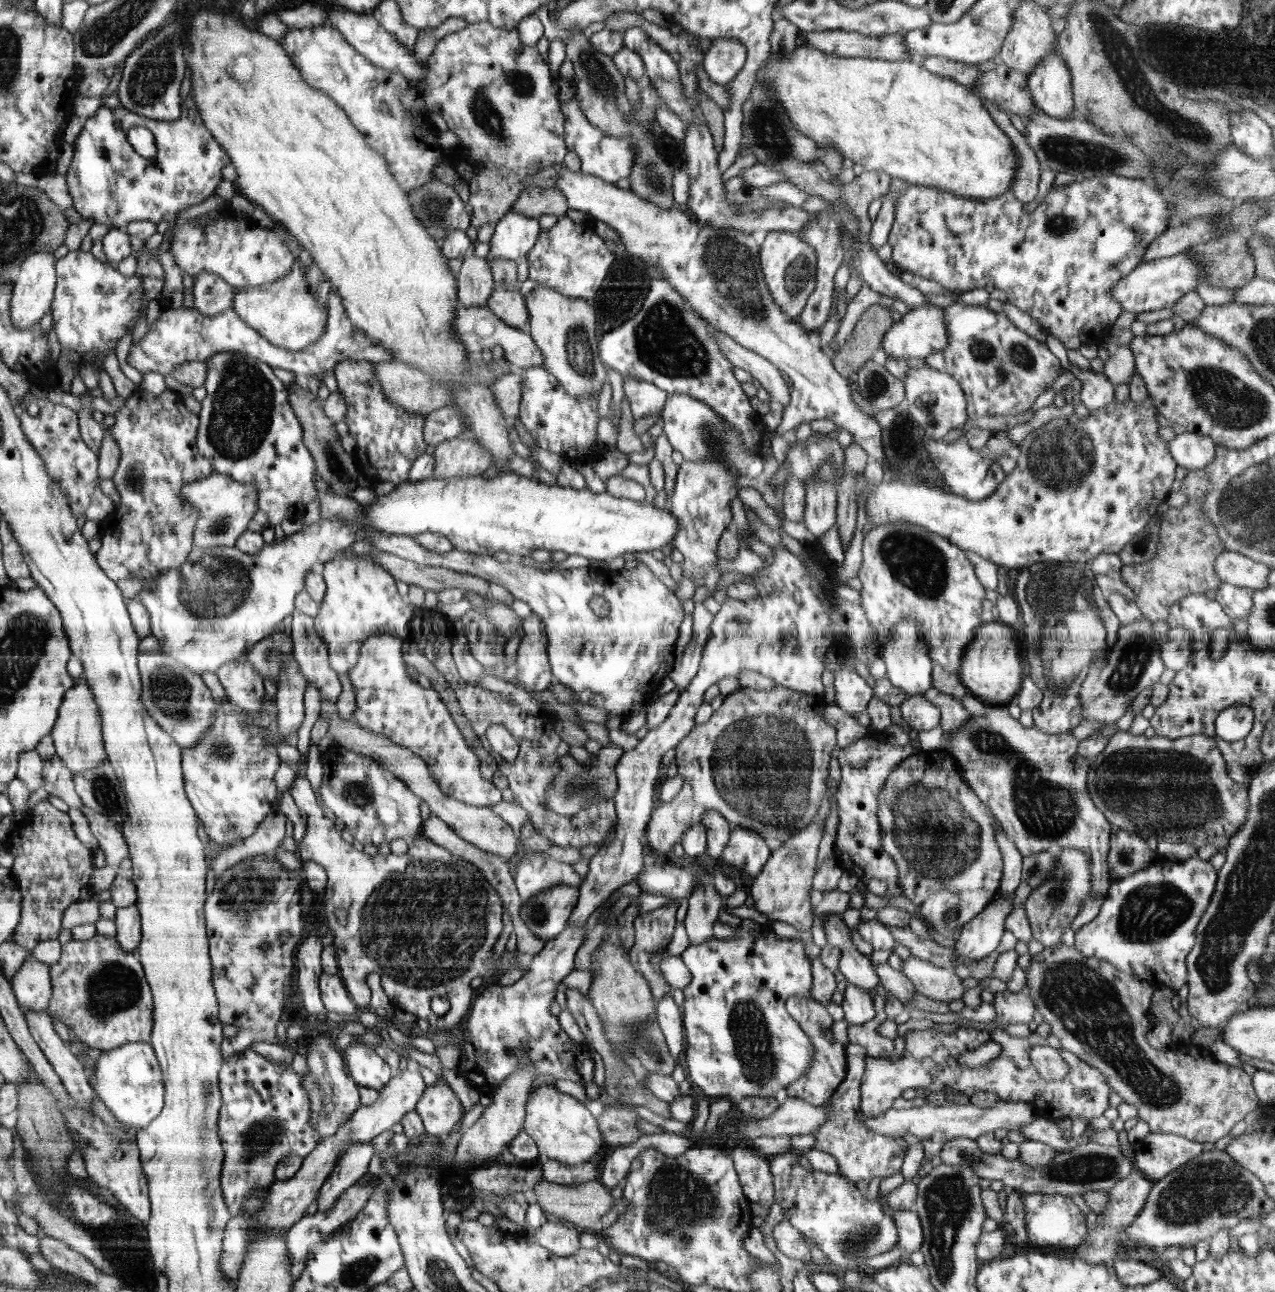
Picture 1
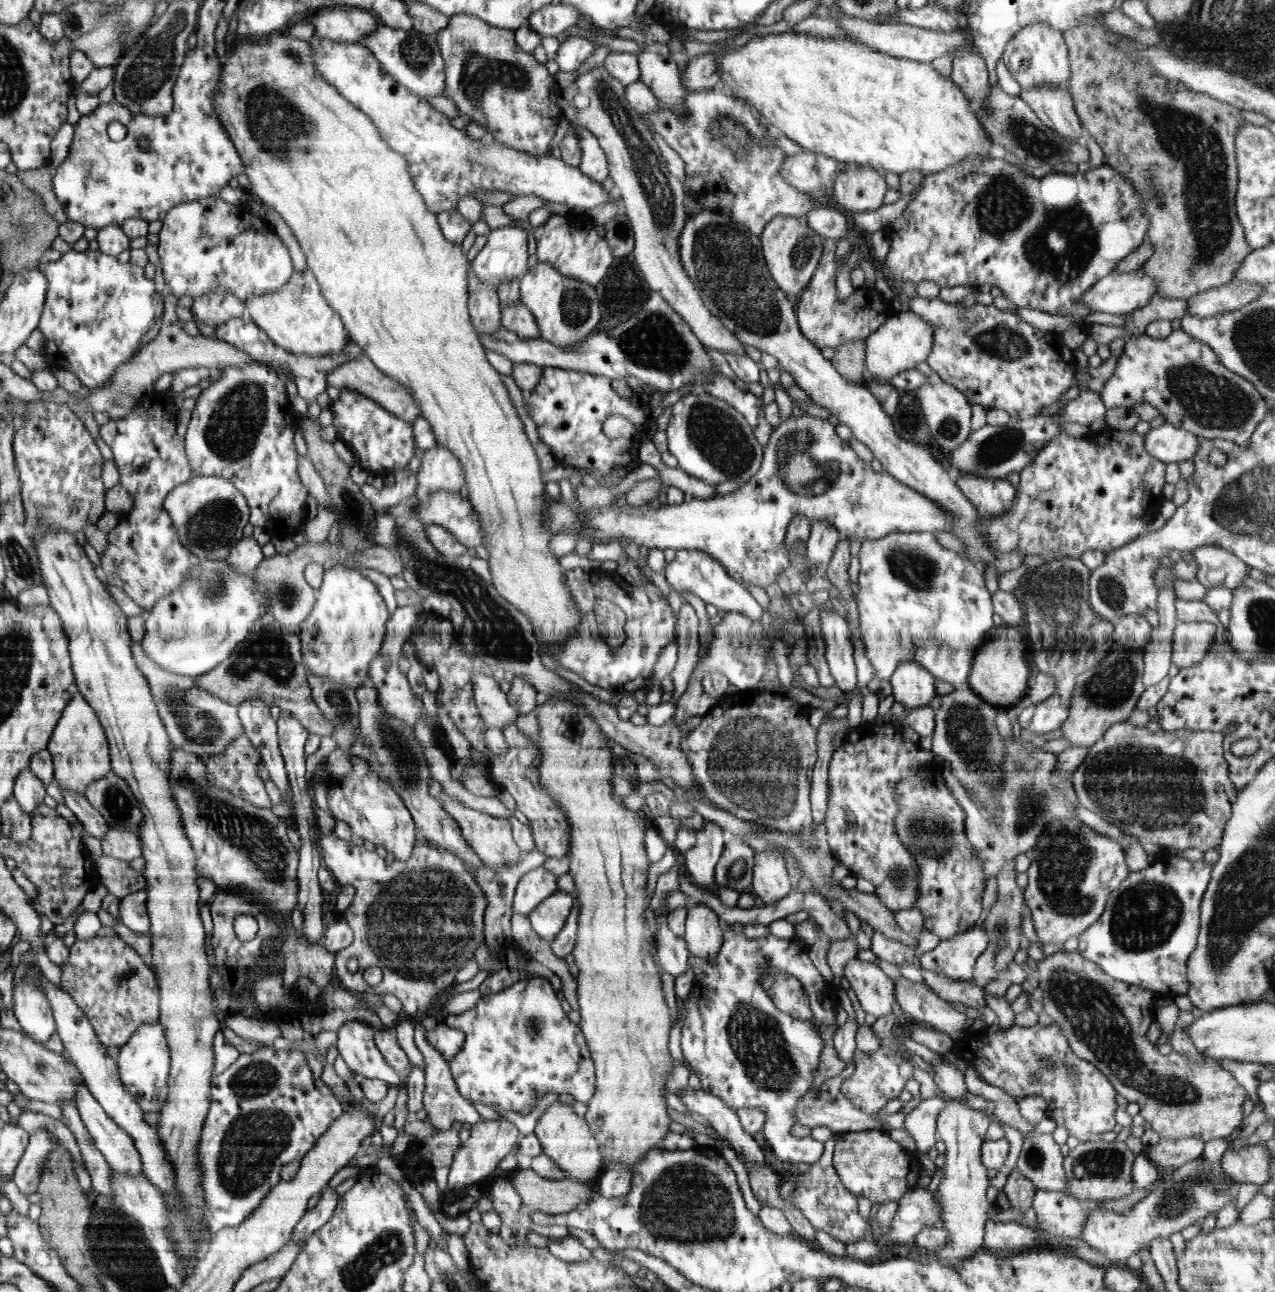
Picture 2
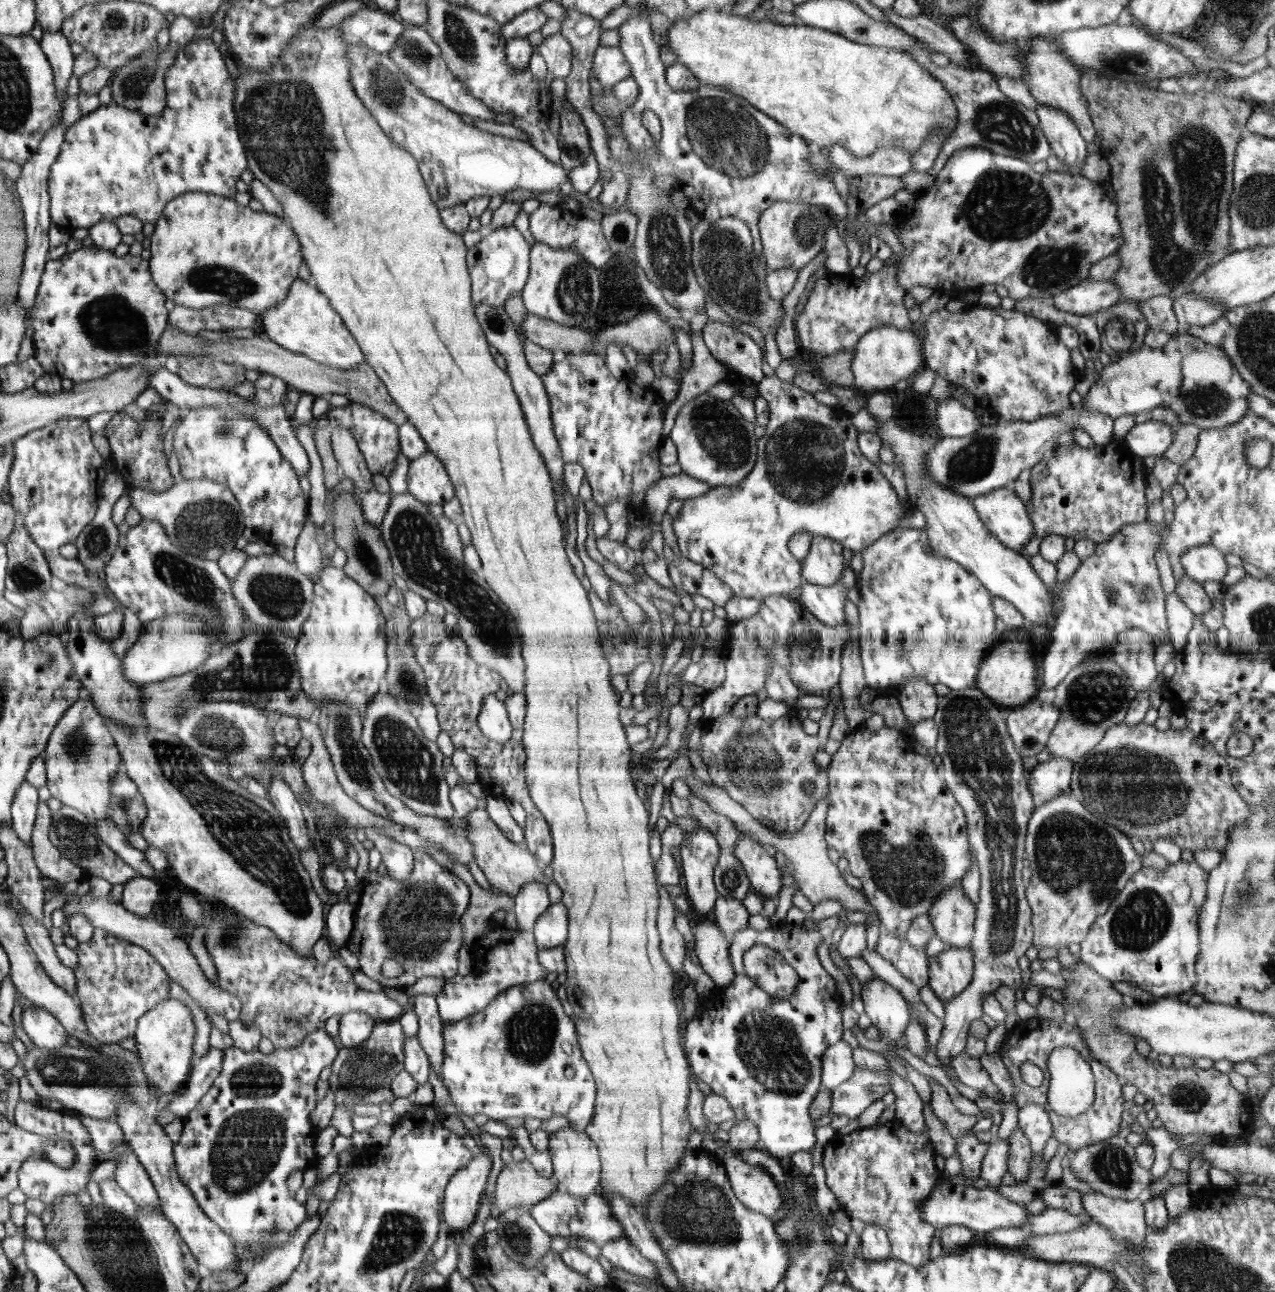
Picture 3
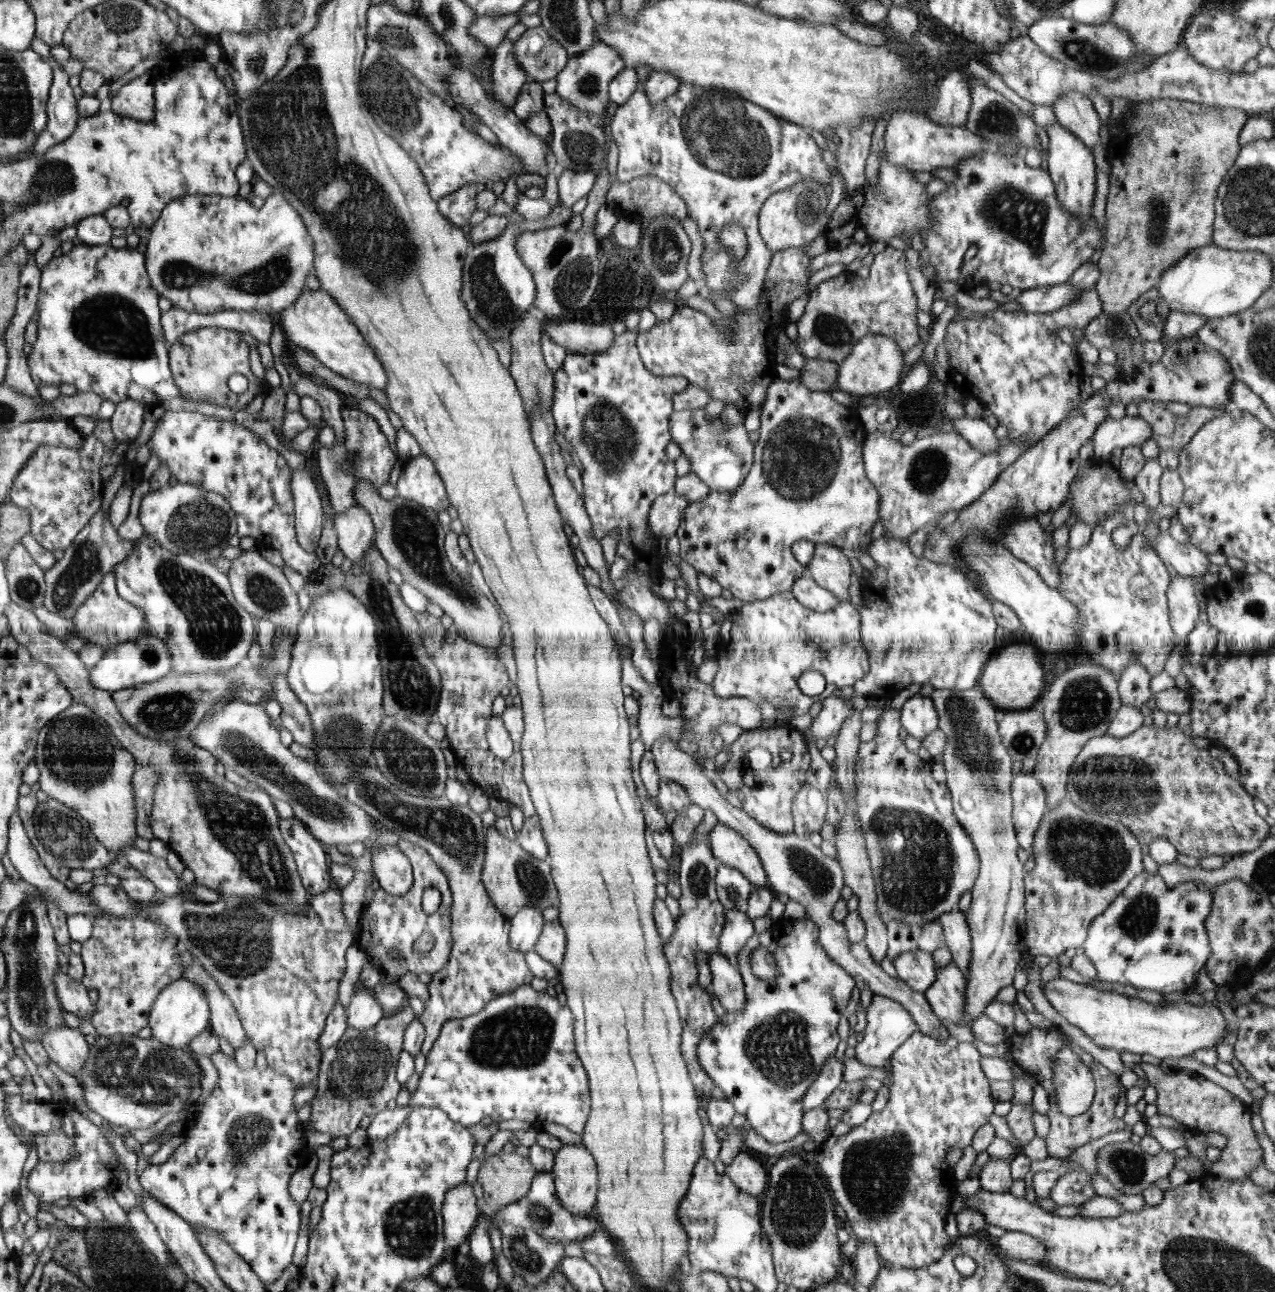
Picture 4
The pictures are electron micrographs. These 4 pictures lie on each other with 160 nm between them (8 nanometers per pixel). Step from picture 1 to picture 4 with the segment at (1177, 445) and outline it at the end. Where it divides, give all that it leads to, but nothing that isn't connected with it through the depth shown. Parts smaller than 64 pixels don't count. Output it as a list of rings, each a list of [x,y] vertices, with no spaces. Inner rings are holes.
[[[1124,416],[1120,420],[1106,418],[1092,436],[1094,454],[1099,458],[1109,458],[1114,448],[1139,446],[1152,437],[1152,428],[1141,417]]]

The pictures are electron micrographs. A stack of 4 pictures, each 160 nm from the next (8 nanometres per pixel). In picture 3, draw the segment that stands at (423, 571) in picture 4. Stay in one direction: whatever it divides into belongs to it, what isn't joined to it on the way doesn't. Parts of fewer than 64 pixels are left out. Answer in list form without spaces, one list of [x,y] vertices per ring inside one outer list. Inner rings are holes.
[[[333,427],[331,447],[340,468],[340,473],[350,478],[355,488],[372,490],[373,474],[368,470],[365,458],[360,452],[352,433],[342,427]],[[408,491],[404,494],[391,494],[389,508],[385,512],[380,529],[390,556],[393,571],[401,576],[407,588],[420,594],[425,600],[437,600],[444,606],[446,612],[452,612],[457,618],[457,629],[462,640],[469,647],[469,652],[478,664],[487,665],[501,673],[510,687],[510,692],[520,692],[525,687],[525,662],[521,657],[521,640],[512,613],[508,607],[495,595],[490,585],[485,581],[483,571],[472,571],[464,565],[462,559],[454,559],[446,553],[442,546],[442,537],[437,519],[428,511],[425,503],[416,500]]]

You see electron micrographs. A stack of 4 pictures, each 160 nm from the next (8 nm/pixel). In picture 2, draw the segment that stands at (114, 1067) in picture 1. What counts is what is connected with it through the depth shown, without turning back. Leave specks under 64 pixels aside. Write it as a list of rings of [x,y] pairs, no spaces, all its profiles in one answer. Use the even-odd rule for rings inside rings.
[[[152,1023],[140,1026],[129,1043],[120,1047],[120,1053],[116,1062],[119,1066],[121,1081],[128,1092],[131,1092],[136,1102],[146,1112],[157,1112],[168,1102],[169,1098],[169,1073],[172,1071],[172,1057],[170,1047],[166,1041],[165,1026]]]

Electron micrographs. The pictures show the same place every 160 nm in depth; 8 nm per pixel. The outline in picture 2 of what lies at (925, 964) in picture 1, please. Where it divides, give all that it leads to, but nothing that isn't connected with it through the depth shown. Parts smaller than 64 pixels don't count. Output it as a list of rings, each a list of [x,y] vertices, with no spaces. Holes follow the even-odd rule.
[[[922,969],[925,984],[940,998],[952,1003],[961,1002],[967,1007],[980,1009],[987,1006],[987,994],[973,980],[952,980],[942,974]]]

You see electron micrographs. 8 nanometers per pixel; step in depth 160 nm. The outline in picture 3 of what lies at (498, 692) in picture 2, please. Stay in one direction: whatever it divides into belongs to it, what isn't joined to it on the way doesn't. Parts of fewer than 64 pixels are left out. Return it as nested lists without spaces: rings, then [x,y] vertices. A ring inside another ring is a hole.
[[[494,693],[484,698],[477,721],[482,734],[489,737],[491,743],[503,745],[510,740],[513,726],[509,721],[505,701],[496,699]]]

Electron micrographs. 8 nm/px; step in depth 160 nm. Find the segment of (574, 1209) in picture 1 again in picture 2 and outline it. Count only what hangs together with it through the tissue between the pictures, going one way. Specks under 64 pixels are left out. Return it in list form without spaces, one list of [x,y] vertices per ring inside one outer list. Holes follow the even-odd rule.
[[[530,1169],[513,1172],[513,1187],[531,1212],[564,1214],[587,1205],[594,1192],[590,1183],[572,1179],[550,1180]]]

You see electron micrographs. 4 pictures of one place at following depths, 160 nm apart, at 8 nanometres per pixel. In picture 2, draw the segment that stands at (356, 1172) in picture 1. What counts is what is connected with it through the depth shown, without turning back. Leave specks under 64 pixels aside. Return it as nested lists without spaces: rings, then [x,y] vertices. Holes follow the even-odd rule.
[[[326,1188],[321,1193],[321,1198],[316,1206],[305,1212],[305,1216],[297,1224],[291,1240],[296,1241],[296,1243],[304,1243],[323,1224],[326,1224],[336,1208],[337,1198],[335,1188]]]

